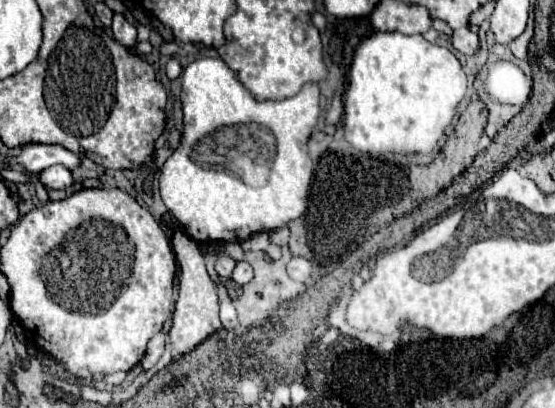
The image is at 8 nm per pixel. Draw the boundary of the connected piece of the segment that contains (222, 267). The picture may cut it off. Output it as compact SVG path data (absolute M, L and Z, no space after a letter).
M218 255L218 259L216 259L216 271L218 271L218 275L222 279L228 279L234 267L236 267L236 259L232 259L228 255Z

